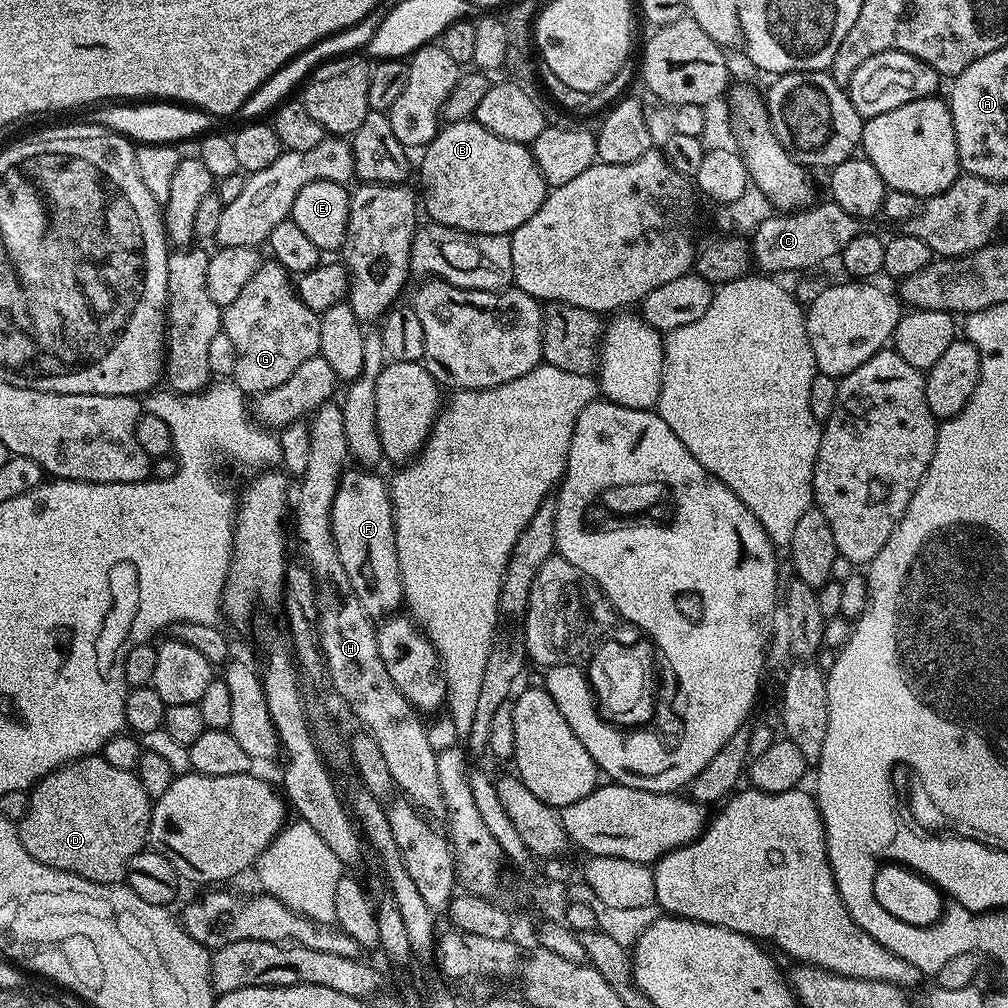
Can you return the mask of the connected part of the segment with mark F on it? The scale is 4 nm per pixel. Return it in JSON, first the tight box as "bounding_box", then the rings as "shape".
{"bounding_box":[332,466,404,618],"shape":[[[356,466],[341,476],[334,494],[332,533],[338,558],[342,558],[342,570],[346,570],[358,602],[362,602],[368,616],[384,618],[404,604],[404,587],[398,566],[392,494],[386,480],[376,474]]]}

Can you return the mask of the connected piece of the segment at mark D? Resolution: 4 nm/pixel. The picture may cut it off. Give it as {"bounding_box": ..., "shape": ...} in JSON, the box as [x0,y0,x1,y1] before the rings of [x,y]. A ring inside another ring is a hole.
{"bounding_box":[18,754,153,884],"shape":[[[100,754],[84,756],[81,760],[74,760],[71,764],[64,764],[58,770],[51,772],[49,776],[44,776],[28,792],[28,809],[24,817],[18,821],[18,828],[20,828],[18,842],[26,850],[26,854],[30,854],[30,858],[38,858],[38,862],[42,862],[54,870],[69,872],[70,874],[81,876],[90,882],[98,882],[99,884],[119,884],[127,877],[130,858],[134,858],[134,854],[145,851],[146,845],[148,844],[152,805],[153,801],[146,794],[146,790],[142,790],[142,782],[136,777],[135,772],[118,770],[116,767],[110,766],[110,762],[106,762],[103,755]]]}

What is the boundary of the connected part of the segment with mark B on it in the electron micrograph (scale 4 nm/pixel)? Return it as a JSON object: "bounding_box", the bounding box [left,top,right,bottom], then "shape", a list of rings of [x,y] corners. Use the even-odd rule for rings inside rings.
{"bounding_box":[419,118,550,234],"shape":[[[472,118],[445,123],[427,148],[423,149],[421,156],[424,157],[420,160],[419,187],[423,199],[424,196],[428,199],[427,219],[433,224],[478,234],[511,234],[518,226],[522,226],[522,222],[526,222],[526,218],[530,218],[530,214],[540,209],[544,197],[550,191],[534,162],[529,145],[498,138],[498,134],[490,134],[490,130]]]}

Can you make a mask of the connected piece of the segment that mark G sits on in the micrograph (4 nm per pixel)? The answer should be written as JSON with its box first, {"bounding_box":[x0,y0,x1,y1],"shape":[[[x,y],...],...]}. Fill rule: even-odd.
{"bounding_box":[222,262,320,398],"shape":[[[275,262],[261,263],[246,286],[242,286],[238,298],[234,298],[234,302],[223,309],[222,331],[230,334],[230,342],[234,345],[234,370],[230,379],[252,398],[260,392],[282,386],[282,382],[286,382],[286,378],[290,378],[290,374],[294,374],[294,370],[298,370],[298,366],[302,366],[306,358],[317,355],[320,351],[318,313],[310,310],[310,306],[300,300],[293,277],[281,264]]]}

